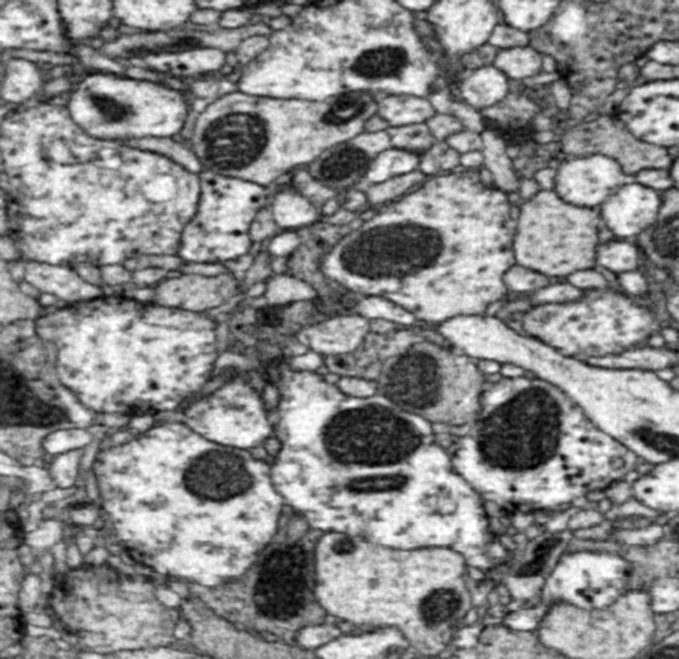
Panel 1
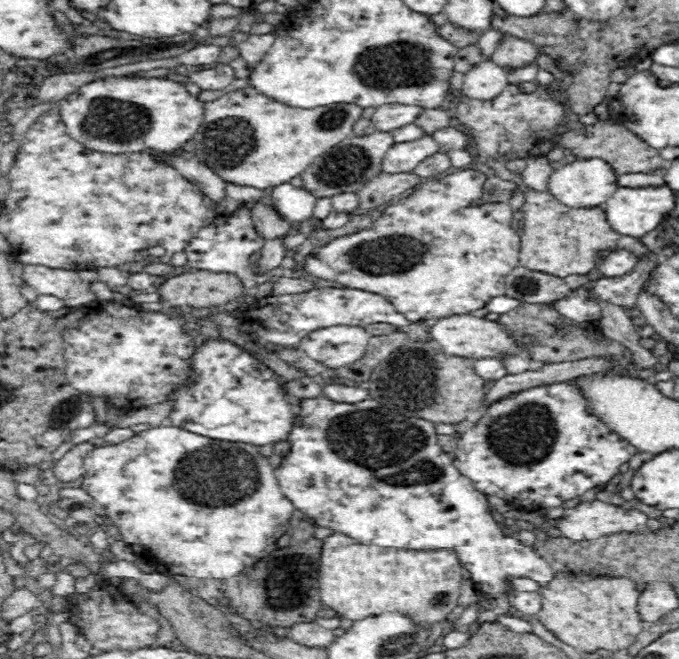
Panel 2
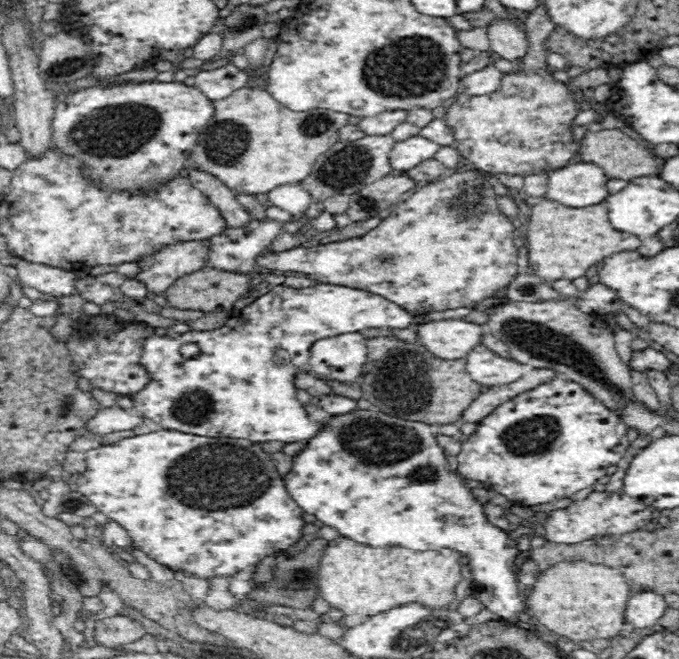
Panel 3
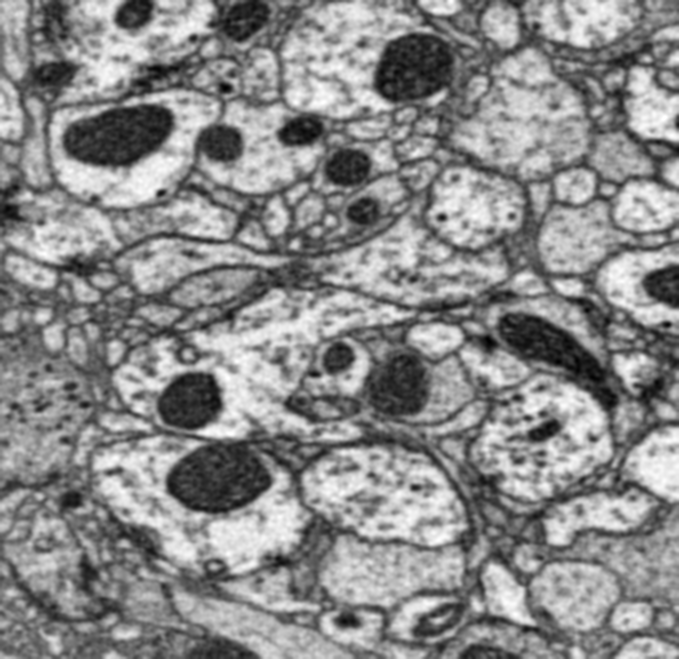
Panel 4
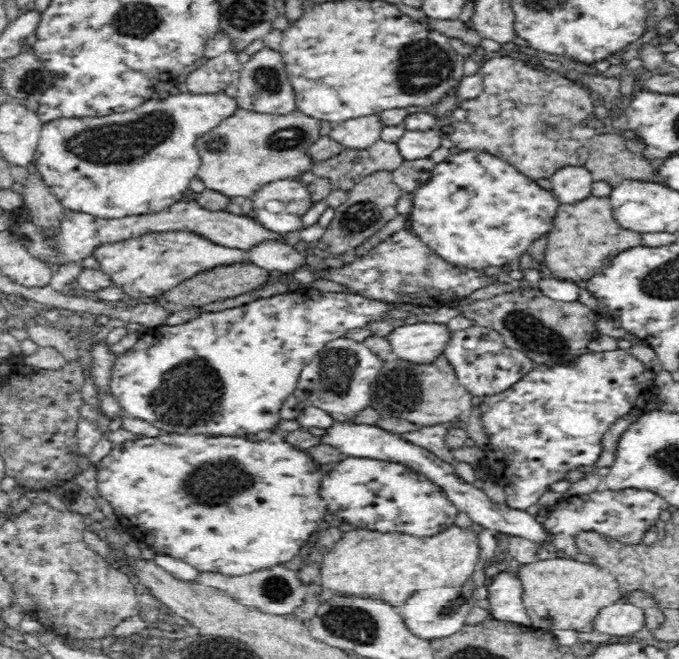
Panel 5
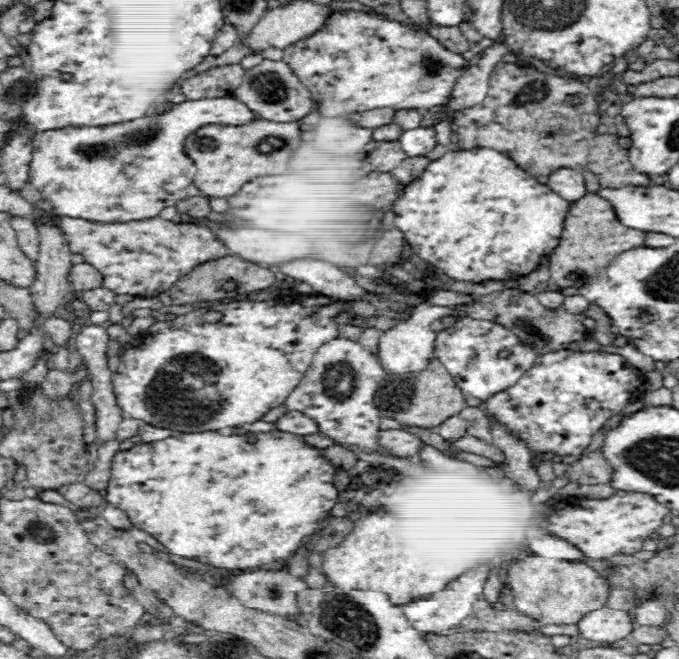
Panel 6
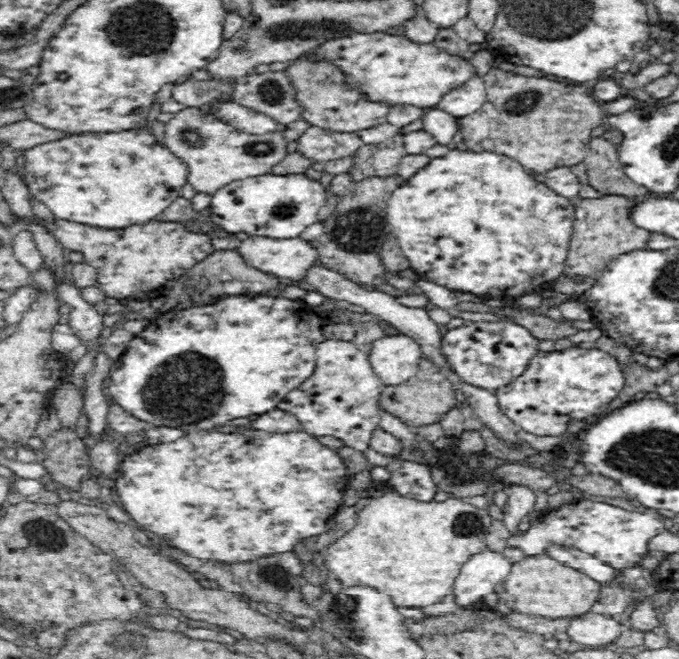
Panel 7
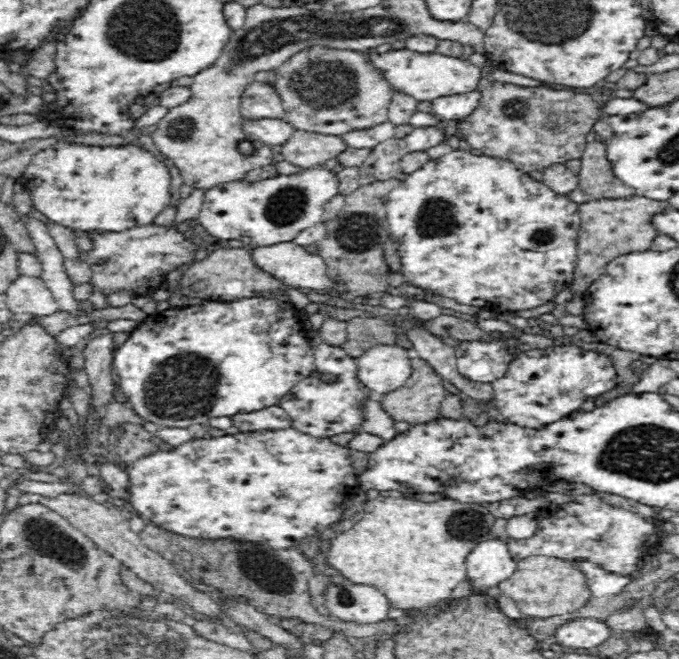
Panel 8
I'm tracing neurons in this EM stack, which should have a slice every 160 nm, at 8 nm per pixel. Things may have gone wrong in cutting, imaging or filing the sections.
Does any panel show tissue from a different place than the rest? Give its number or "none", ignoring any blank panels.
none

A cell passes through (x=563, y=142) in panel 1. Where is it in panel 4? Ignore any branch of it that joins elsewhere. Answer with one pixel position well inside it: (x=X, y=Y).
(x=615, y=155)

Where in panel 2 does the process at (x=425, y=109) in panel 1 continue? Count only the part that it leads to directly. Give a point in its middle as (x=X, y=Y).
(x=387, y=119)

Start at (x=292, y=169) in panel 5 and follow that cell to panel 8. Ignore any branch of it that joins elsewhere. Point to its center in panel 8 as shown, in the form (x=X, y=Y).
(x=205, y=137)

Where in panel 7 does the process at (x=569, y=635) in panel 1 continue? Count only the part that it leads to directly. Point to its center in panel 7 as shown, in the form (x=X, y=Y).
(x=541, y=586)

